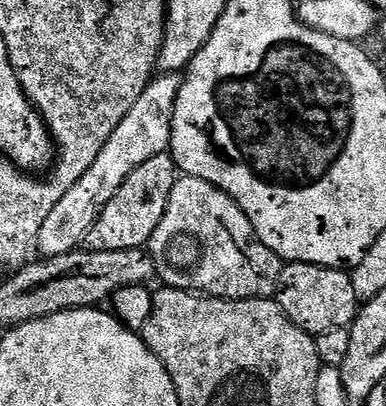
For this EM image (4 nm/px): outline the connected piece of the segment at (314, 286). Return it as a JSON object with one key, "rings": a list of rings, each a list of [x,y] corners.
{"rings":[[[288,262],[280,269],[274,297],[280,309],[303,332],[315,338],[330,330],[351,328],[356,321],[358,301],[354,294],[354,282],[347,271],[323,268],[317,264]]]}

